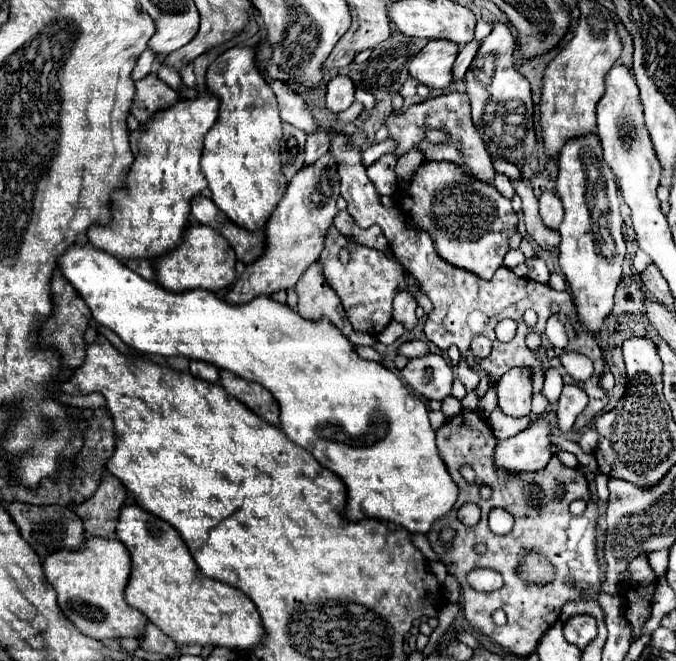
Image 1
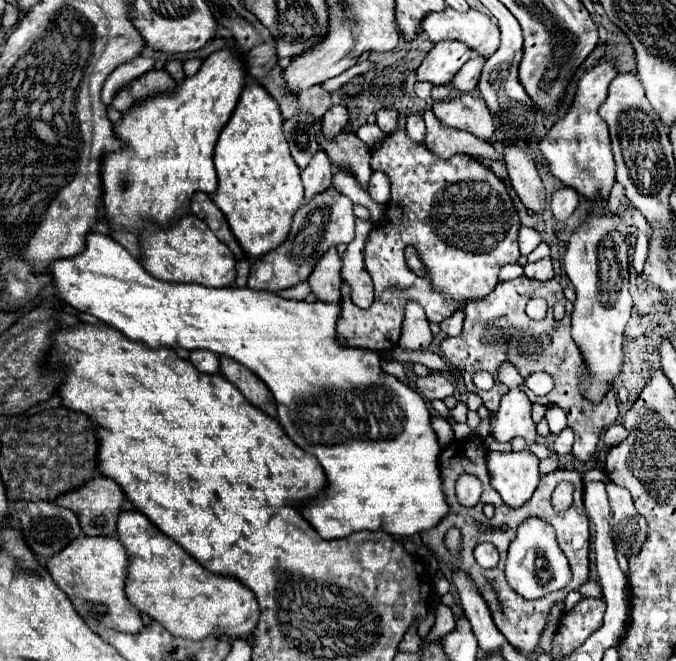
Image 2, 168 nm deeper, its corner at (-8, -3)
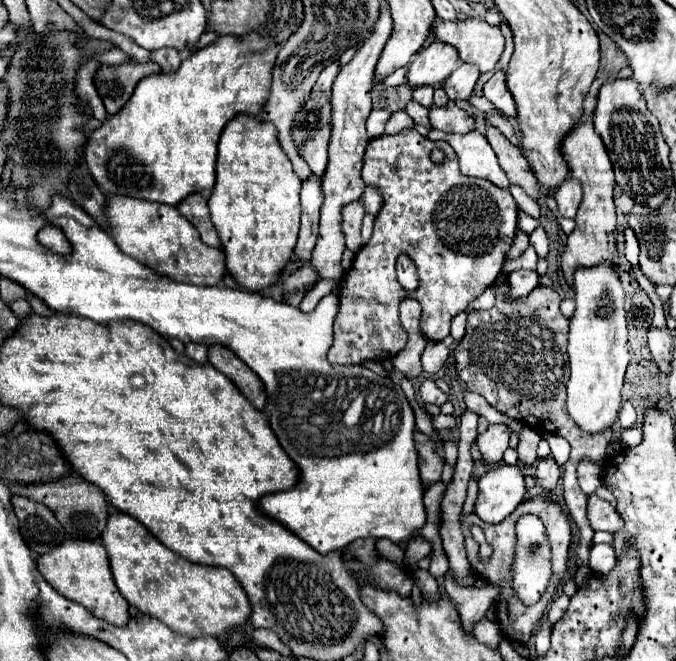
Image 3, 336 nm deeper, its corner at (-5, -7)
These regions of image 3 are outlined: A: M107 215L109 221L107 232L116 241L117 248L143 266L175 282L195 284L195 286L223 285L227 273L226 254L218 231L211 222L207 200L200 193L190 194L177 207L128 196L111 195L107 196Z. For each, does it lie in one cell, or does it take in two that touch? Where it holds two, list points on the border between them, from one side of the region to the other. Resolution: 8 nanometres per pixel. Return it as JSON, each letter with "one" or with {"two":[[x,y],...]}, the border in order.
{"A":{"two":[[177,206],[179,212],[195,228],[199,237],[206,244],[222,249]]}}

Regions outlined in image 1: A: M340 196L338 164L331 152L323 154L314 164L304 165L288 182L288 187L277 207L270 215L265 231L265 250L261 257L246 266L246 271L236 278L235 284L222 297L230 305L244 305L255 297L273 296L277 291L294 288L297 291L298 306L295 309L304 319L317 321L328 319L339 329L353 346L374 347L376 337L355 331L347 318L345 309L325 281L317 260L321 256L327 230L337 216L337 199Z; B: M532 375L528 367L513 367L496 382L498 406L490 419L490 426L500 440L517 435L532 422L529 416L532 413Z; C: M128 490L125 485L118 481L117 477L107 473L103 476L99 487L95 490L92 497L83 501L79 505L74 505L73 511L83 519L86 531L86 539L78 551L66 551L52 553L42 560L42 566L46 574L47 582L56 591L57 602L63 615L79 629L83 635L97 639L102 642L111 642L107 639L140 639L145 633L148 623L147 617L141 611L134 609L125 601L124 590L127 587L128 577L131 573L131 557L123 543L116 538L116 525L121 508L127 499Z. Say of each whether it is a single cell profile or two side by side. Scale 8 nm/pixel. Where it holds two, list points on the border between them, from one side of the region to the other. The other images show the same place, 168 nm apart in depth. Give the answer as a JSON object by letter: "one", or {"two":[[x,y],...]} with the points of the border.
{"A":{"two":[[316,262],[313,262],[302,273],[294,288]]},"B":{"two":[[497,406],[512,416],[528,415]]},"C":{"two":[[86,536],[101,536],[115,536]]}}

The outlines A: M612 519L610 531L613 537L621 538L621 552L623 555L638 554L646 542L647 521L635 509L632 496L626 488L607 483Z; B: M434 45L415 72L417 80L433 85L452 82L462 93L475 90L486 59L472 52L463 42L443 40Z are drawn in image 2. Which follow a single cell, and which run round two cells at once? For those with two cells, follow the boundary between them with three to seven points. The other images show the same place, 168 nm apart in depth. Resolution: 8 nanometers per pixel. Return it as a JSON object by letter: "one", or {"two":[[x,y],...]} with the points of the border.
{"A":"one","B":{"two":[[473,52],[454,74],[452,81]]}}

